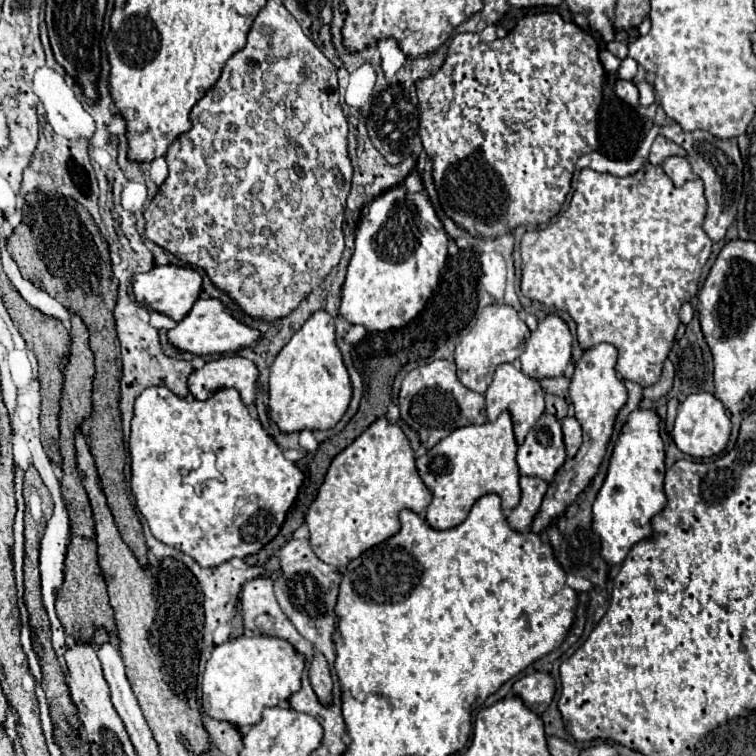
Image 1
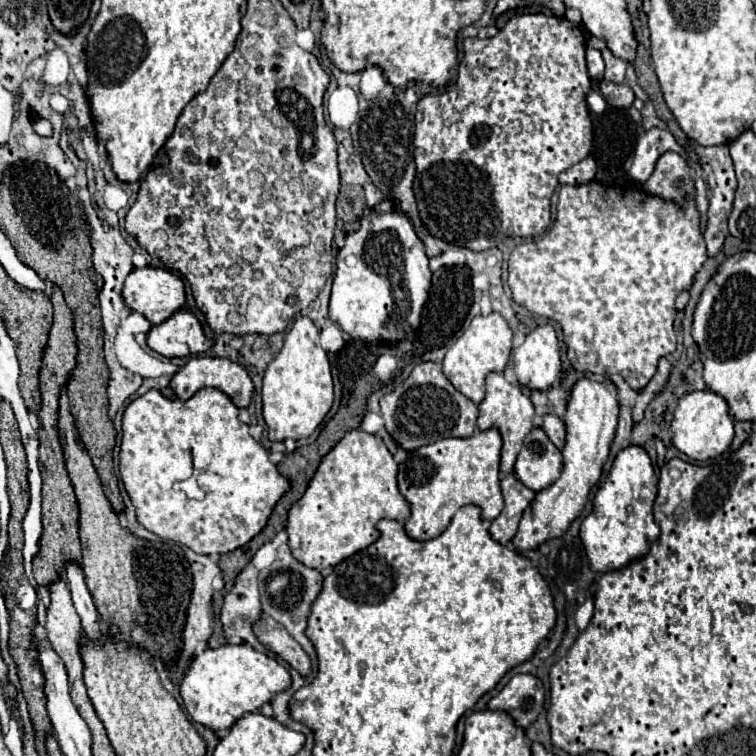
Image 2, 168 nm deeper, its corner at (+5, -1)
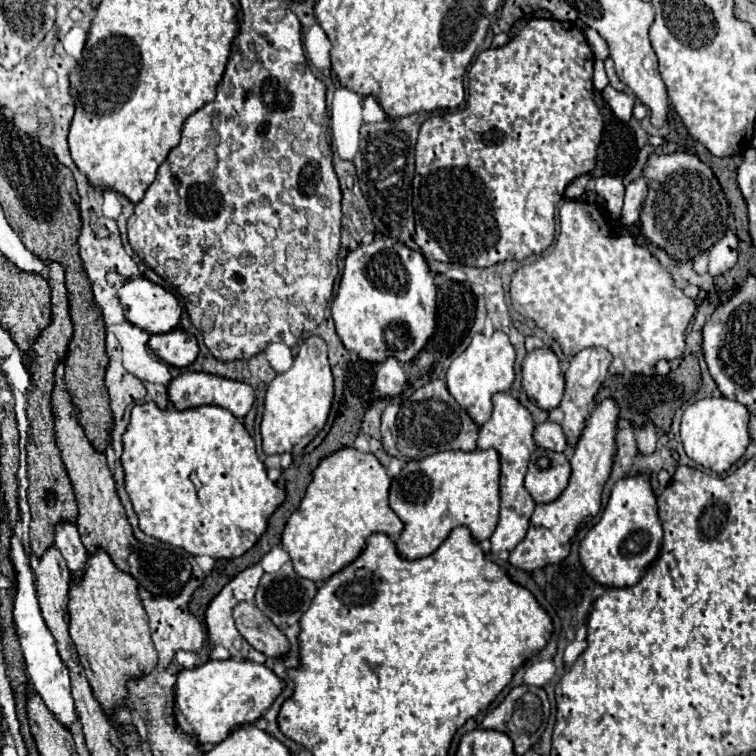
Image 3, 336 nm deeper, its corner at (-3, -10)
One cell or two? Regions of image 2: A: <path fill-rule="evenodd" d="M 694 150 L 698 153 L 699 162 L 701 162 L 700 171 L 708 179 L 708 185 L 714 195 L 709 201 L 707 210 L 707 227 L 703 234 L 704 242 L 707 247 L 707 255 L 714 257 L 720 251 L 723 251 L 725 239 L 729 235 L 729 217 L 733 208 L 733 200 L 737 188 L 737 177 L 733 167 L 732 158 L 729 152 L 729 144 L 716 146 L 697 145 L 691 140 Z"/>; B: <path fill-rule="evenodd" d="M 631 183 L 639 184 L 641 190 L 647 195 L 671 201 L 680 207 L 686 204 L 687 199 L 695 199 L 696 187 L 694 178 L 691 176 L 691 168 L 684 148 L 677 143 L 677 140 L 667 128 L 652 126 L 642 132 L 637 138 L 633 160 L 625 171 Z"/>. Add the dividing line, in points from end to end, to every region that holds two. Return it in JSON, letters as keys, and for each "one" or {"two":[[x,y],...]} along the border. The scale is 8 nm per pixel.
{"A":"one","B":{"two":[[686,158],[674,150],[666,150],[655,161],[653,171],[640,185]]}}

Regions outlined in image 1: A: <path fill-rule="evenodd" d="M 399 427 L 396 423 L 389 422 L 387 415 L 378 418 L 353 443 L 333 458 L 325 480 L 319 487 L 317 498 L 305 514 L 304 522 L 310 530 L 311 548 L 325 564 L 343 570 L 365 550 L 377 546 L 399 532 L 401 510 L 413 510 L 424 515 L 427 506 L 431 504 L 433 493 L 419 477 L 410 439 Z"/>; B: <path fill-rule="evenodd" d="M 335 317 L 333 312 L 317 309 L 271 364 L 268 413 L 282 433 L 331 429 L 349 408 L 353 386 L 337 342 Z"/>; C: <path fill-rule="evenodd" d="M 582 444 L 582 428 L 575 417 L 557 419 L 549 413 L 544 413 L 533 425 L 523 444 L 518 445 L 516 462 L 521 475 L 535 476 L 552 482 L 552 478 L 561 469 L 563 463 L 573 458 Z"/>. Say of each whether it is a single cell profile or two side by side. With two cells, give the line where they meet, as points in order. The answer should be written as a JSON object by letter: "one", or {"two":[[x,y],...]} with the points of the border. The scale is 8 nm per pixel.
{"A":"one","B":"one","C":{"two":[[560,419],[565,455],[568,458]]}}

